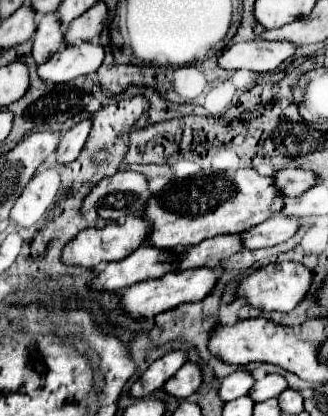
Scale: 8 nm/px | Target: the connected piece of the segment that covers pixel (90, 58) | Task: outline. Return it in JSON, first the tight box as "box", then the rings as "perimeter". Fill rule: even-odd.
{"box":[38,43,104,85],"perimeter":[[[80,43],[60,49],[50,61],[38,67],[38,77],[44,83],[60,85],[80,75],[94,73],[104,59],[104,49],[96,43]]]}

